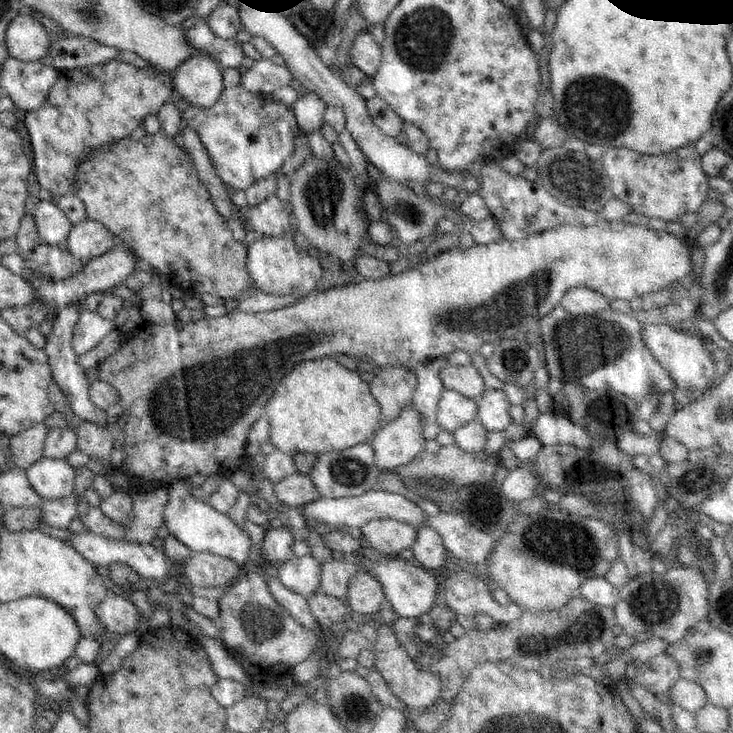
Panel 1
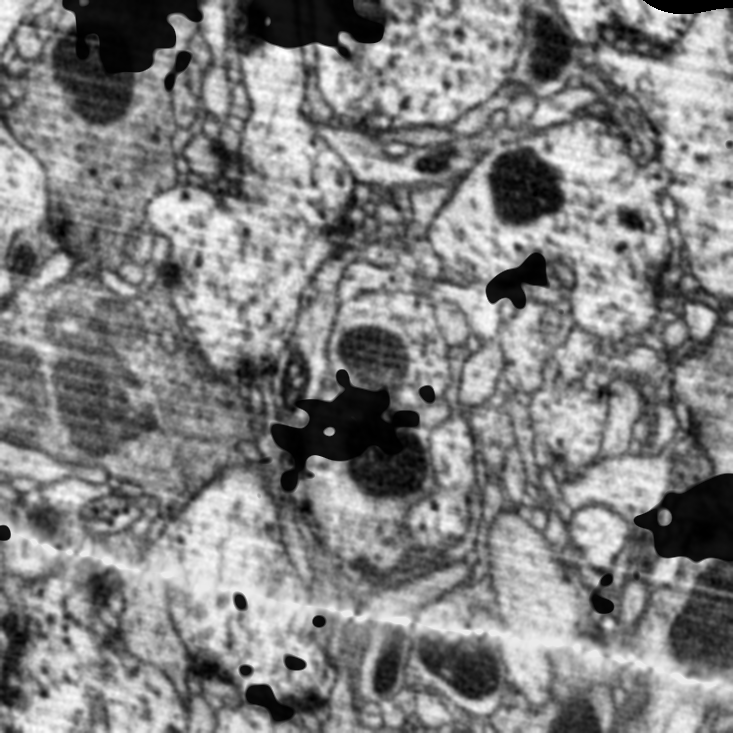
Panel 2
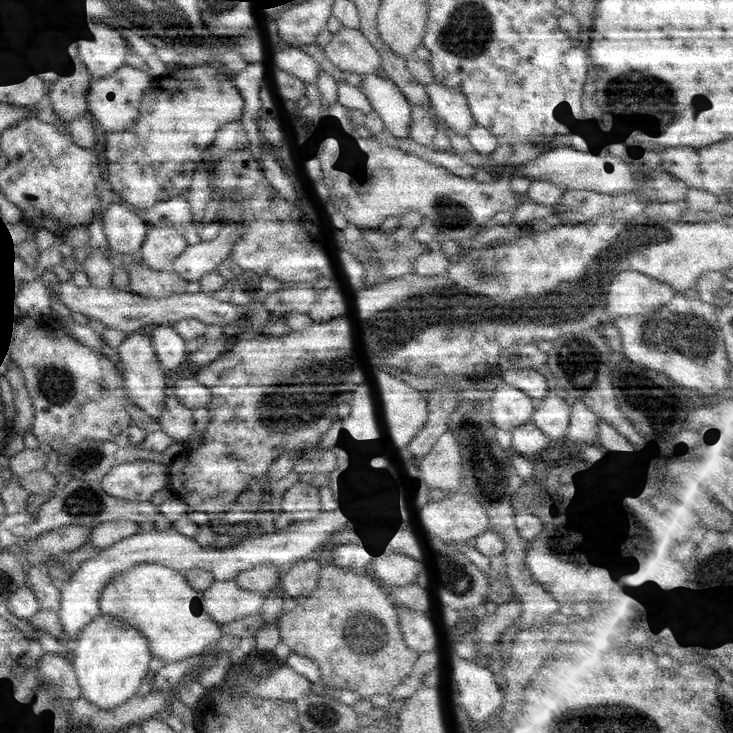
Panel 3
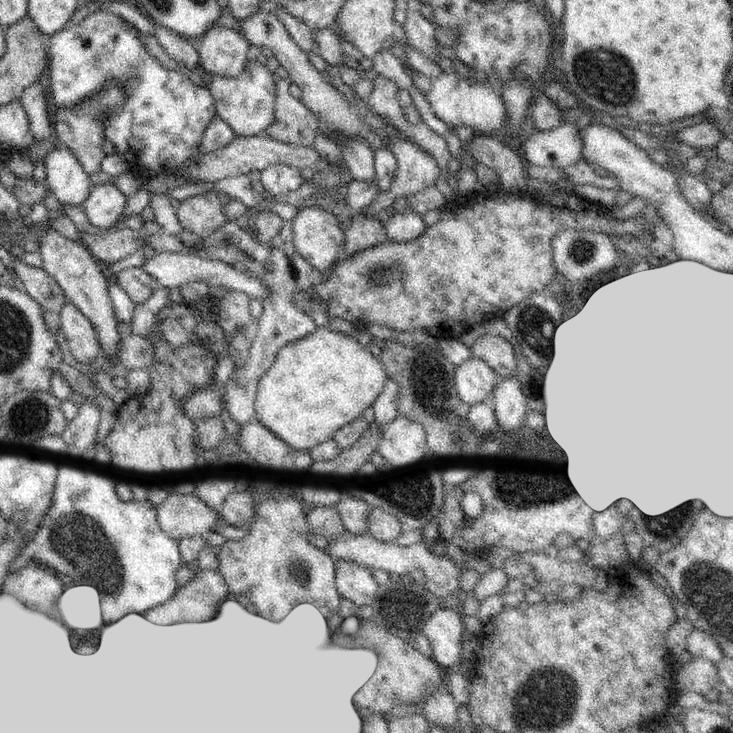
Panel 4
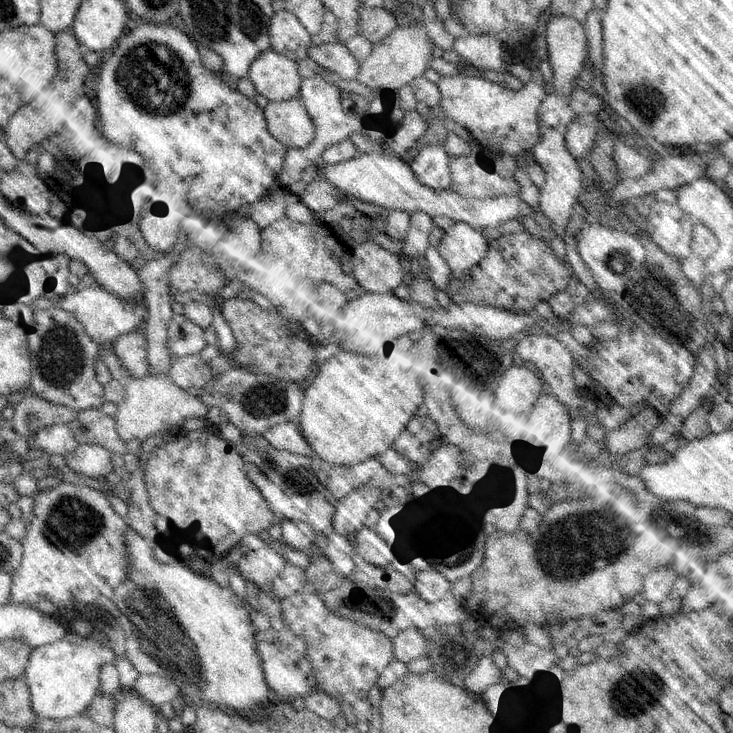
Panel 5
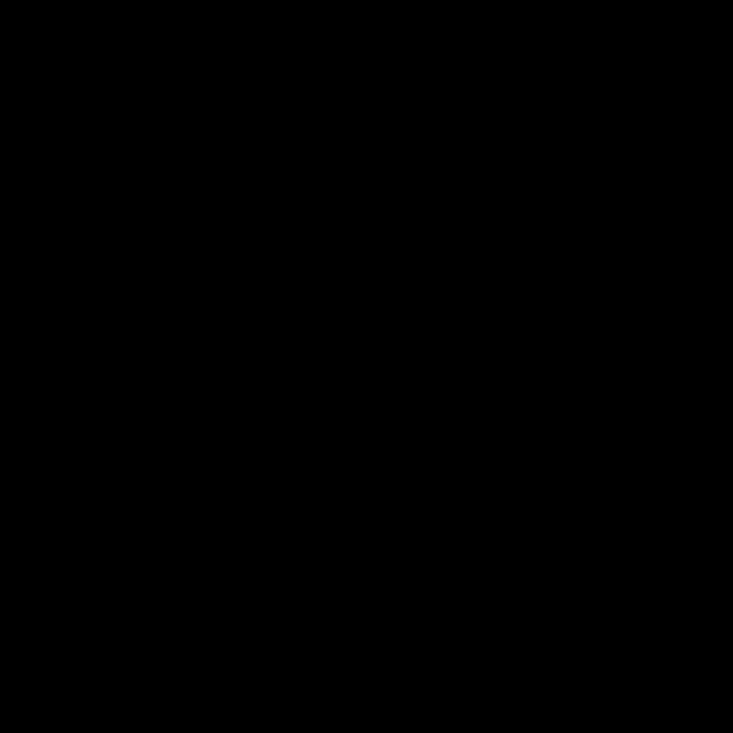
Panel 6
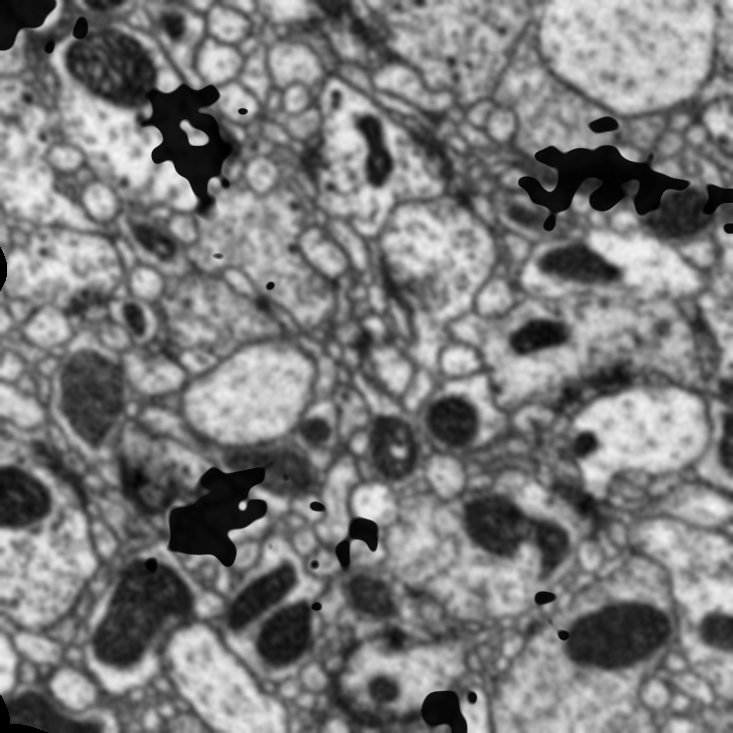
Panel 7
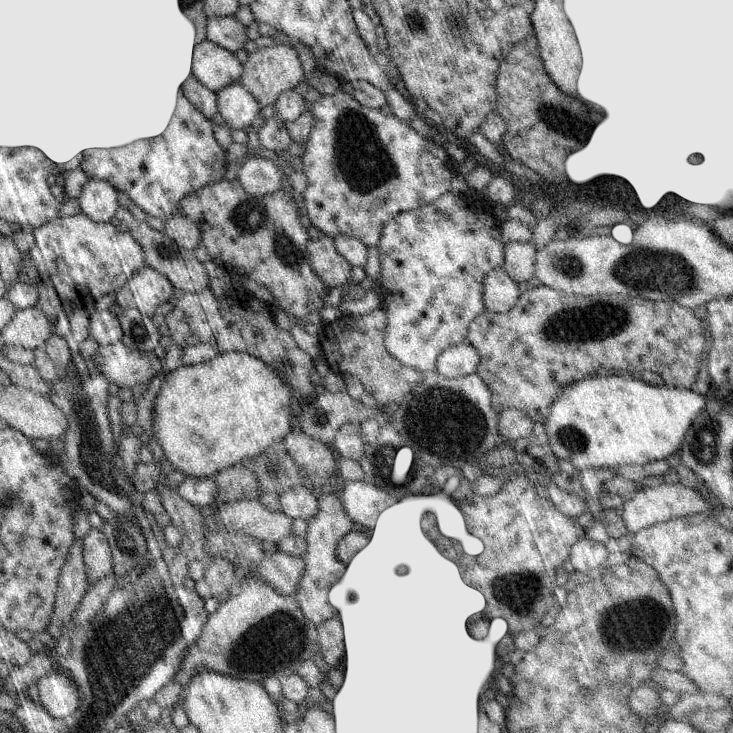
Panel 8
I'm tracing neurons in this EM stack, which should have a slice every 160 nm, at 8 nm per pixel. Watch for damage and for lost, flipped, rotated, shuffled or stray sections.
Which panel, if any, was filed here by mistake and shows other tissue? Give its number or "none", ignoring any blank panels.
2

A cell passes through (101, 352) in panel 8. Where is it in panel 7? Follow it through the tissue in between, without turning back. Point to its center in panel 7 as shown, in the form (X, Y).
(155, 375)

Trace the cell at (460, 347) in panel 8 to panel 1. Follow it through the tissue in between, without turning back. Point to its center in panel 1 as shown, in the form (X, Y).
(455, 410)

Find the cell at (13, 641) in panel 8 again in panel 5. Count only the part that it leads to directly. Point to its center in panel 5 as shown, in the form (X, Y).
(158, 689)

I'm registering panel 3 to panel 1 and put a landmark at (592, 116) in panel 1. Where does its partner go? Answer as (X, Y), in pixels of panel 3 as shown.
(644, 107)

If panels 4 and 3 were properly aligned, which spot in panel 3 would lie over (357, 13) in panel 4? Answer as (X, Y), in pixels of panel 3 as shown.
(376, 63)

